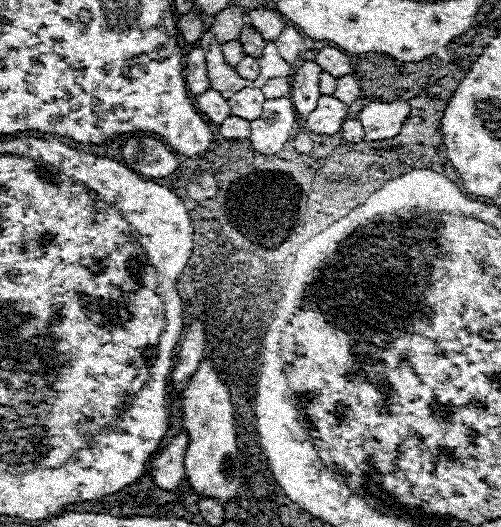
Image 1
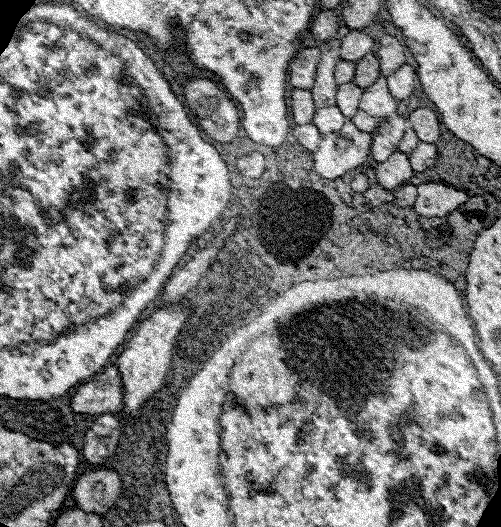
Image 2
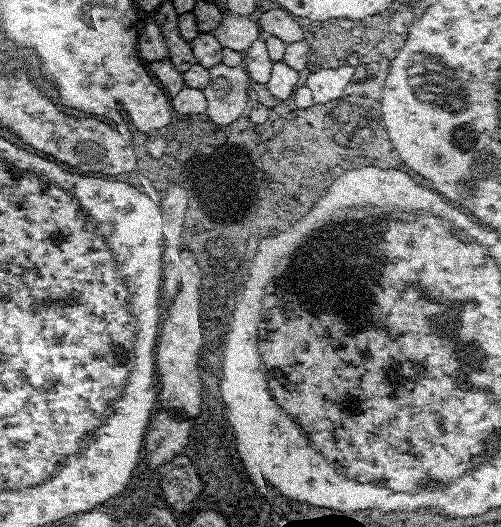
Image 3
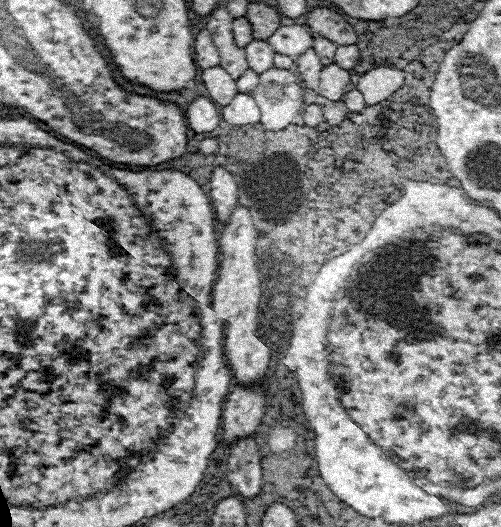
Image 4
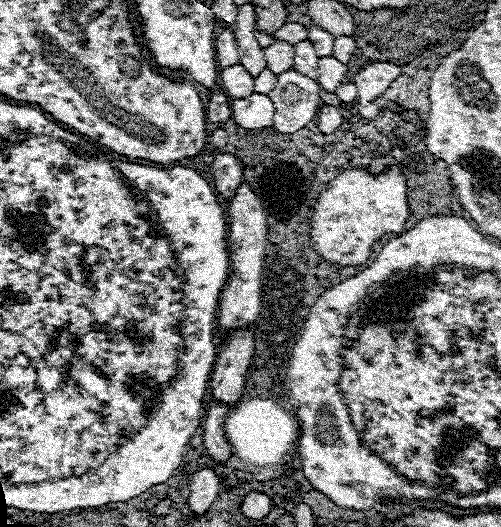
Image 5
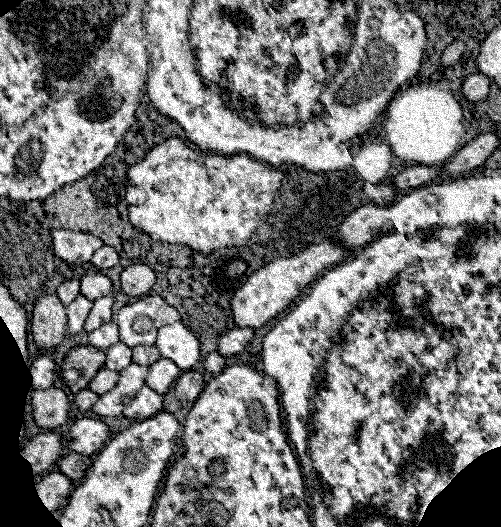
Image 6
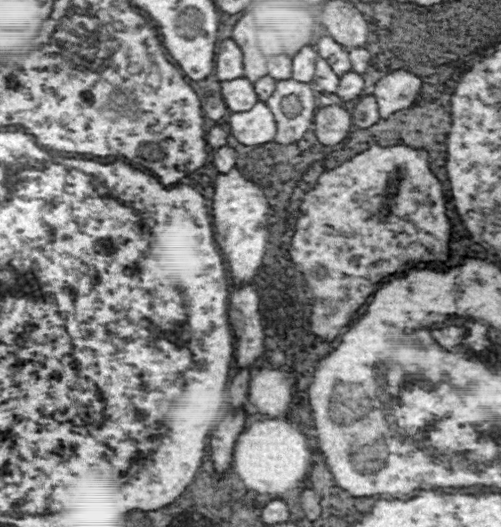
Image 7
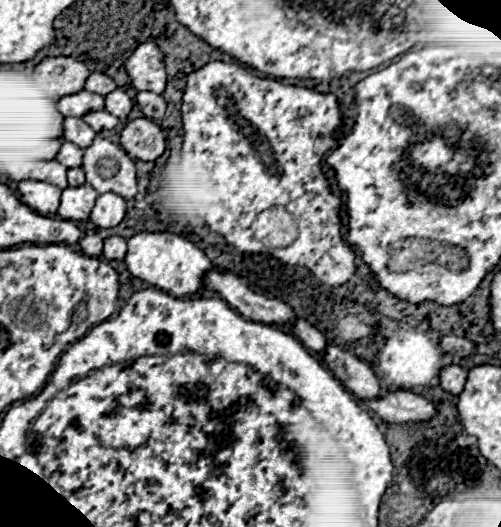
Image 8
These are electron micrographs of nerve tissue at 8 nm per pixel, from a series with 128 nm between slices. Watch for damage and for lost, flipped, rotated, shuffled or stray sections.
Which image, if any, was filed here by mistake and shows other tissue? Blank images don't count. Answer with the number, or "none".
none

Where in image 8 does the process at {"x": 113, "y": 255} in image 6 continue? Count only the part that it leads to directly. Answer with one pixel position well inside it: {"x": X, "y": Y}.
{"x": 153, "y": 106}

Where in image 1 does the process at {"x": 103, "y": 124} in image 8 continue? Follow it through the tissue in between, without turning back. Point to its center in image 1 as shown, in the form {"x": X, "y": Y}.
{"x": 304, "y": 94}

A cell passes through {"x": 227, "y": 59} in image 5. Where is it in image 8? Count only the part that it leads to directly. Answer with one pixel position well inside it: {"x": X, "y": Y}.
{"x": 42, "y": 196}

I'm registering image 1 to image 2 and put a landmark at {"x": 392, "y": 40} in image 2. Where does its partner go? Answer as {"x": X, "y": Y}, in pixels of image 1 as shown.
{"x": 260, "y": 0}

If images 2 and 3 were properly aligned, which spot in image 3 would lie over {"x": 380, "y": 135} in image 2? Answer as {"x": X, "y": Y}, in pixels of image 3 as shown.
{"x": 251, "y": 65}

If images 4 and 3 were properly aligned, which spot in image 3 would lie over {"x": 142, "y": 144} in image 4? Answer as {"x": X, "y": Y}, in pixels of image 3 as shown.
{"x": 96, "y": 156}

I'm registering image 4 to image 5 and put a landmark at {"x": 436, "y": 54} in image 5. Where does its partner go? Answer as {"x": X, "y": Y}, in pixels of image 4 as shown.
{"x": 436, "y": 49}

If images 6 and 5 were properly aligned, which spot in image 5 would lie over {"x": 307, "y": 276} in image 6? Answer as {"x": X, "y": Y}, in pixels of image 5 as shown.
{"x": 232, "y": 254}

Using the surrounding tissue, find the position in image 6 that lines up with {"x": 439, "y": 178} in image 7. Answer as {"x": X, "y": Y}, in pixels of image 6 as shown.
{"x": 116, "y": 164}

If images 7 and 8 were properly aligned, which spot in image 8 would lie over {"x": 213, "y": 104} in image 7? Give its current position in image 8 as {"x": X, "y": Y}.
{"x": 73, "y": 233}

